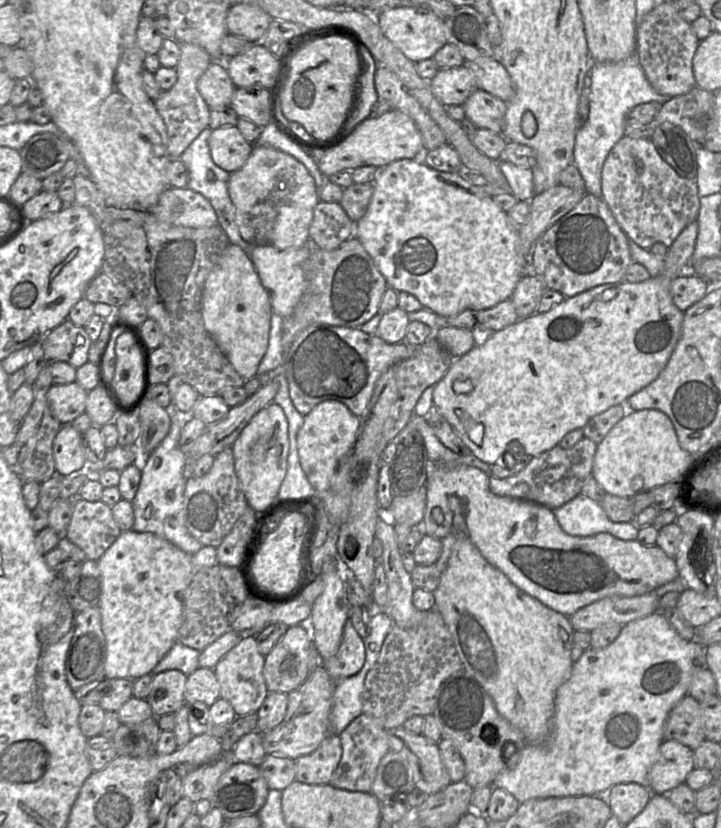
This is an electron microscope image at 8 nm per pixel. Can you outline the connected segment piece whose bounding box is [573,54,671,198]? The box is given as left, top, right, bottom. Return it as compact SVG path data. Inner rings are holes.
M637 54L619 62L595 62L592 60L593 76L590 92L589 115L585 124L576 132L573 163L577 166L588 194L602 198L602 169L614 145L625 135L625 116L635 106L647 102L663 104L668 98L658 93L649 83Z

